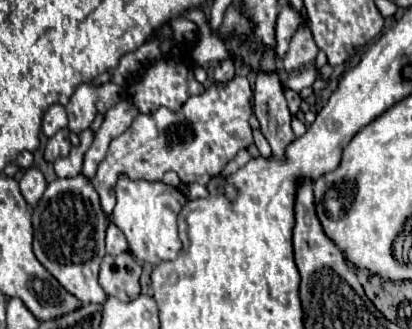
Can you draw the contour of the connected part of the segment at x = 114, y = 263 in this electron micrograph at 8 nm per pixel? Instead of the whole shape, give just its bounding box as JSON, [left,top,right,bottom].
[99,252,141,302]

